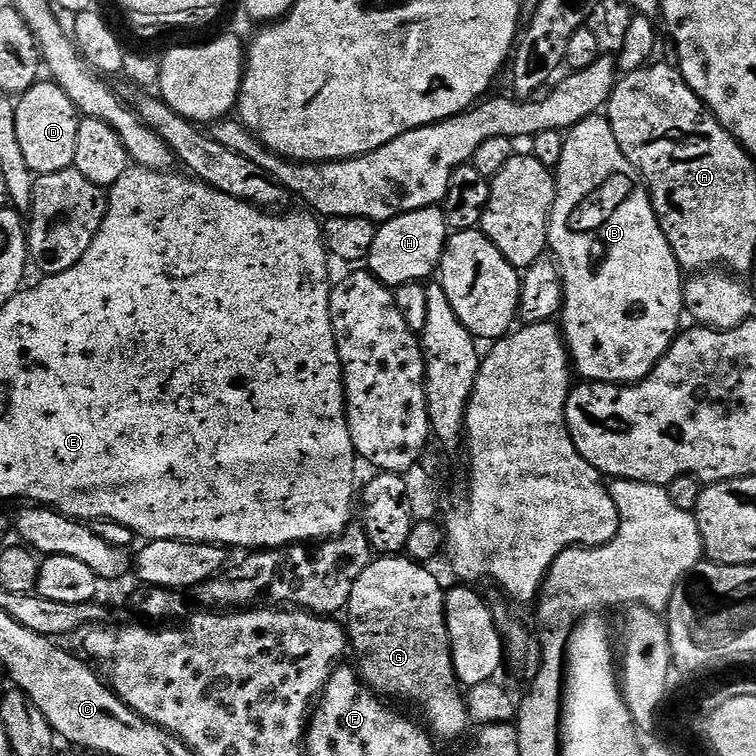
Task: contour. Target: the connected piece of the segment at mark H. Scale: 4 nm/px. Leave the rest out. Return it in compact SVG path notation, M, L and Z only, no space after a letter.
M440 206L410 210L410 214L383 221L376 229L374 246L370 246L367 271L393 290L404 284L427 281L437 275L449 235L448 219Z

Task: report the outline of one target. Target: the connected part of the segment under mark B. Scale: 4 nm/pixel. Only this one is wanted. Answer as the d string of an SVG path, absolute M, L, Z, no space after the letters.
M597 114L578 122L574 127L567 129L562 146L562 162L554 169L556 177L556 197L548 223L548 248L564 278L564 311L562 313L562 331L568 345L569 353L577 373L584 375L583 379L588 382L602 384L634 384L637 380L645 380L654 369L656 364L666 353L672 341L681 331L680 315L685 315L684 285L685 273L676 261L674 250L662 234L662 226L656 217L656 211L652 205L652 194L648 190L635 166L622 154L622 146L618 146L618 138L614 138L614 130L610 126L607 115Z

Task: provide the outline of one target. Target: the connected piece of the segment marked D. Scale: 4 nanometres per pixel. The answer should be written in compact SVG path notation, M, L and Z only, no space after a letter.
M51 82L36 83L16 100L14 123L18 129L18 143L26 157L26 166L30 166L36 176L54 174L58 170L73 167L74 146L78 146L81 119L74 102L70 102L64 91Z

